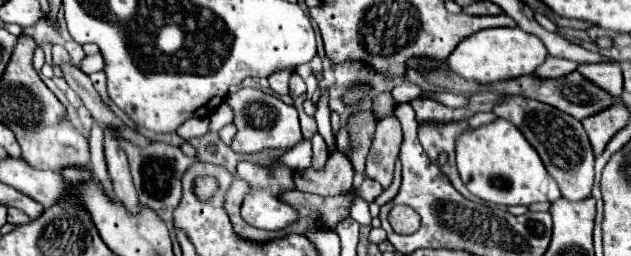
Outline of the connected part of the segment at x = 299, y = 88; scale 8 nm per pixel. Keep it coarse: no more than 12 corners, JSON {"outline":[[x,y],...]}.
{"outline":[[297,72],[291,74],[291,96],[305,94],[305,82]]}

